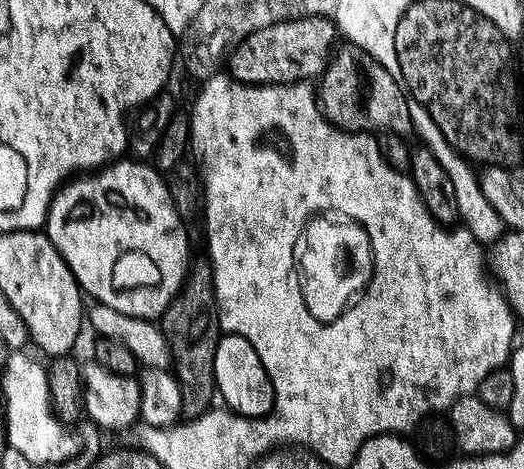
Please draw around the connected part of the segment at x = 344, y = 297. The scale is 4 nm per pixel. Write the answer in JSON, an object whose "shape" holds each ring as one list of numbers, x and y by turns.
{"shape":[[313,216,302,227,302,245,298,250,300,297,306,300,308,314,316,322,333,322,348,309,357,293,347,262,352,230,353,223,343,216]]}

